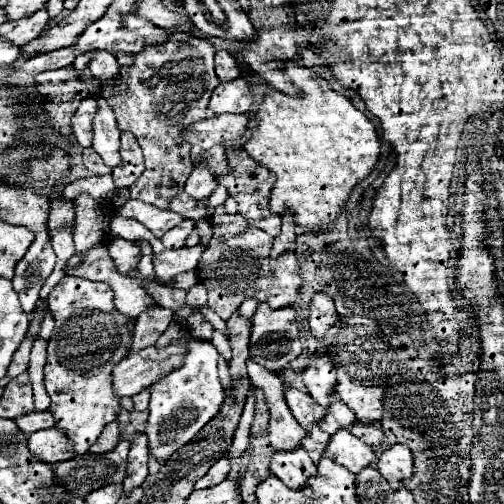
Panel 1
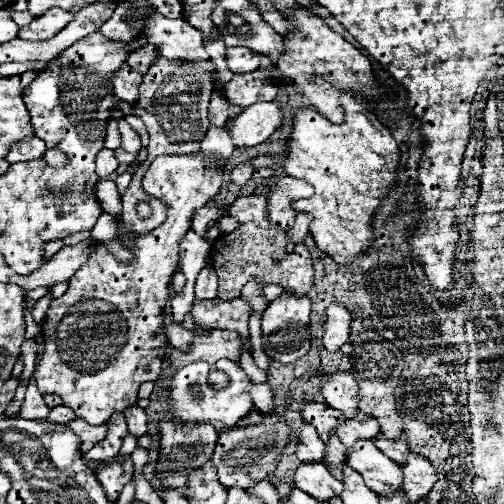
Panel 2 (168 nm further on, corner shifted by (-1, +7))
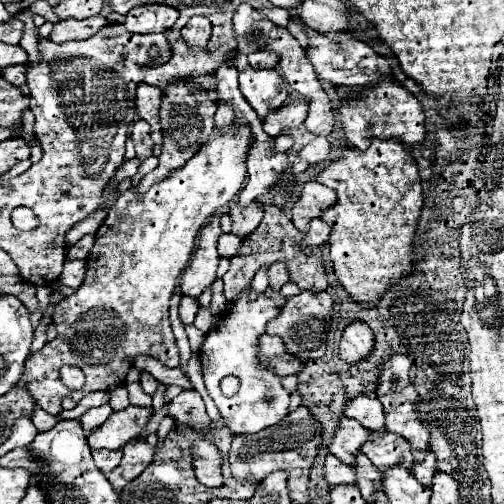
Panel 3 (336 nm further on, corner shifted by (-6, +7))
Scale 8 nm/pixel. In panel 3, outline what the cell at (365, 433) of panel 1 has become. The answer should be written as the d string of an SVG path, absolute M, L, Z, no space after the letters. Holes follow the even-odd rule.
M427 452L425 460L413 464L411 474L413 474L423 486L429 486L429 484L431 484L431 476L433 476L433 472L435 472L435 470L433 470L433 464L435 464L435 458L433 458L431 452Z

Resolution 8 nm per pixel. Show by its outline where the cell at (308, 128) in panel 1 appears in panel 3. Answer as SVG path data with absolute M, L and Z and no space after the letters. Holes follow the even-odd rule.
M373 138L367 150L339 148L339 156L315 180L337 192L337 202L319 216L331 226L329 256L335 276L353 300L375 304L397 278L411 272L411 244L423 206L417 164L399 140Z

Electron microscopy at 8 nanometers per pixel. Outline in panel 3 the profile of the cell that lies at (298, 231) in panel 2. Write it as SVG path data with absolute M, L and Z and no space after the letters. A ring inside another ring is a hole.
M315 218L309 222L309 232L303 236L305 246L319 246L325 244L329 238L329 224L325 224L321 218Z

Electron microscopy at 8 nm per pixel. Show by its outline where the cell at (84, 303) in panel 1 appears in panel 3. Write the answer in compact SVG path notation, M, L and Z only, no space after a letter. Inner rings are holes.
M235 126L223 134L215 130L211 140L185 166L153 184L141 198L127 190L115 200L85 260L89 270L83 284L53 310L57 338L27 358L17 382L19 388L31 392L45 412L59 414L59 404L65 396L79 402L89 392L111 392L123 386L139 354L153 356L169 368L179 364L179 350L169 322L169 302L177 276L193 254L201 226L219 208L227 206L245 182L243 148L247 148L247 132L235 136ZM63 364L83 370L85 386L81 390L63 386L59 376Z

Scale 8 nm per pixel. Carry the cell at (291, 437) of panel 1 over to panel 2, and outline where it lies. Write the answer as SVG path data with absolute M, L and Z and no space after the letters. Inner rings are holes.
M304 424L300 442L298 442L298 460L300 462L322 462L324 442L318 438L318 432L310 424Z

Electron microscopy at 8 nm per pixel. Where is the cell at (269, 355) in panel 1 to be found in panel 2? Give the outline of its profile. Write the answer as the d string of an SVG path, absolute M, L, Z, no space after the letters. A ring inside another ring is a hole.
M282 292L276 300L268 304L268 308L262 314L262 346L266 356L272 360L290 364L310 350L310 298L308 296L296 296L292 292Z

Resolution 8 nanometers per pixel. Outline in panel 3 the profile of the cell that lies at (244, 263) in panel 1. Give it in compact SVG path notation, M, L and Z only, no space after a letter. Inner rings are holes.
M261 204L261 206L263 206L261 224L255 228L255 232L251 232L249 236L243 238L243 244L241 244L239 252L231 258L231 266L229 266L227 274L223 276L227 302L235 302L243 294L243 290L247 288L247 284L251 284L251 280L253 280L253 276L259 268L271 266L275 262L283 262L287 266L289 280L295 282L301 290L311 290L315 294L325 290L327 288L327 276L325 276L323 260L321 260L321 250L315 248L307 256L299 246L301 232L291 224L291 218L287 216L287 212L277 208L277 206L271 206L271 204Z

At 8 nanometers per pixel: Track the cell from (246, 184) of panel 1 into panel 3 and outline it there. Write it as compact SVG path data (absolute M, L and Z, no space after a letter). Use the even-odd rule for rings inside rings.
M305 182L301 186L299 198L289 210L295 228L301 232L307 232L309 220L317 218L321 208L327 208L327 204L333 204L333 202L335 202L335 192L331 192L331 188L319 182Z

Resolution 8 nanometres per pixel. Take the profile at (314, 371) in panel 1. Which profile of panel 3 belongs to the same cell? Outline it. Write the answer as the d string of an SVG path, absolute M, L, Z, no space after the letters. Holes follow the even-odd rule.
M357 394L355 398L345 402L343 408L345 416L355 418L363 428L373 430L373 432L385 432L385 424L383 424L383 408L381 402L369 394Z

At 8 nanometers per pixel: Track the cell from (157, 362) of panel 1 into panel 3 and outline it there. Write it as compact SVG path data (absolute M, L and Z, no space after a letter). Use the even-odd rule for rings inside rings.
M263 334L259 336L259 360L273 370L277 376L287 376L287 374L297 374L301 368L299 358L289 356L289 352L285 352L283 342L277 336L269 336Z

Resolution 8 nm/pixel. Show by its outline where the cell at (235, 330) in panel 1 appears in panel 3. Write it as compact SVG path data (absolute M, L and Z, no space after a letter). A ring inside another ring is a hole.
M273 264L273 266L267 270L267 276L269 276L269 288L273 288L275 292L279 292L281 286L289 280L287 268L285 268L283 264Z

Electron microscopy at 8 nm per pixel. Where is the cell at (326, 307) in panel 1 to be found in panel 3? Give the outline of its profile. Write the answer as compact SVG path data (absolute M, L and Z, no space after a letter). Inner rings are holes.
M349 322L343 330L341 342L339 342L339 358L343 362L355 364L361 358L365 358L375 346L375 338L371 328L365 322Z

